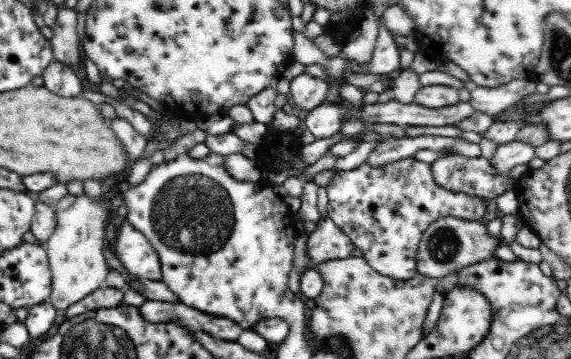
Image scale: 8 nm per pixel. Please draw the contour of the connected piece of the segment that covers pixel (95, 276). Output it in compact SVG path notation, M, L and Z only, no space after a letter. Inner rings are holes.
M84 193L79 197L67 194L54 203L56 226L42 246L47 250L51 271L51 293L48 301L55 310L66 310L105 286L109 270L103 256L103 243L106 241L105 228L112 214L107 201L109 200L104 196L91 200Z

